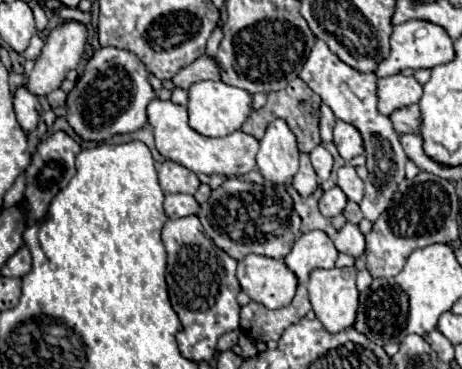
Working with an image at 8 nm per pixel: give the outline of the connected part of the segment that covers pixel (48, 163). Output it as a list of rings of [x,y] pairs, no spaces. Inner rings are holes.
[[[55,132],[51,136],[47,136],[45,140],[41,140],[41,144],[37,146],[33,158],[31,158],[31,164],[27,166],[25,170],[25,178],[27,178],[27,188],[25,188],[25,198],[27,198],[27,208],[29,208],[29,222],[27,224],[33,224],[37,222],[39,218],[45,216],[47,212],[47,206],[51,202],[51,198],[69,184],[69,180],[75,176],[75,156],[77,152],[81,150],[79,142],[75,142],[69,134],[65,132]],[[37,156],[39,160],[43,162],[43,168],[37,170]]]

